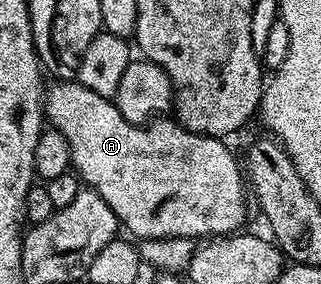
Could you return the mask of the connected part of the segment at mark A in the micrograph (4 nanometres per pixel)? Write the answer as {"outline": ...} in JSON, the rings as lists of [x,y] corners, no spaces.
{"outline":[[[56,81],[46,91],[46,119],[51,126],[66,137],[72,154],[75,174],[91,190],[99,193],[102,201],[110,205],[117,220],[137,240],[191,239],[223,237],[241,230],[248,203],[244,200],[246,175],[242,163],[232,156],[223,138],[215,135],[199,135],[168,117],[157,117],[147,126],[126,121],[118,113],[115,102],[107,95],[94,93],[78,81]]]}

